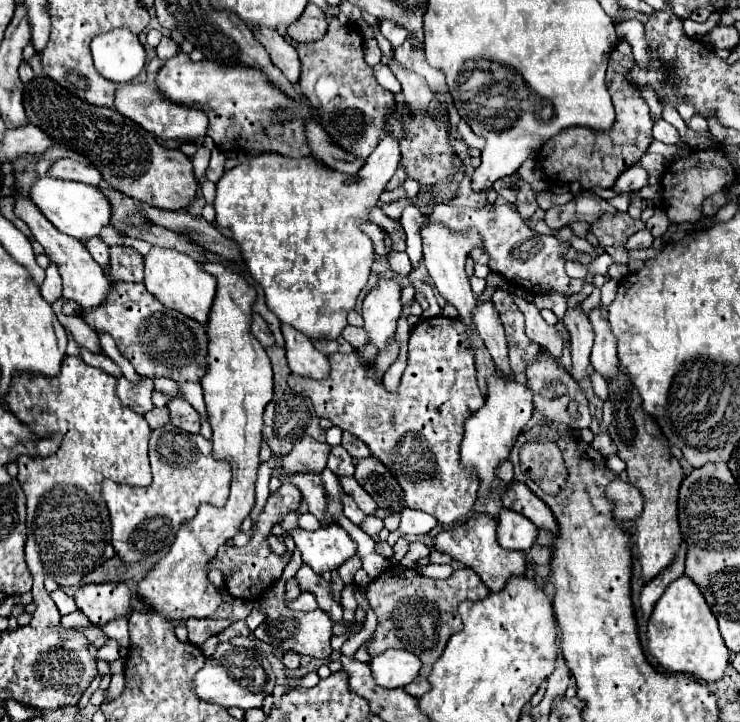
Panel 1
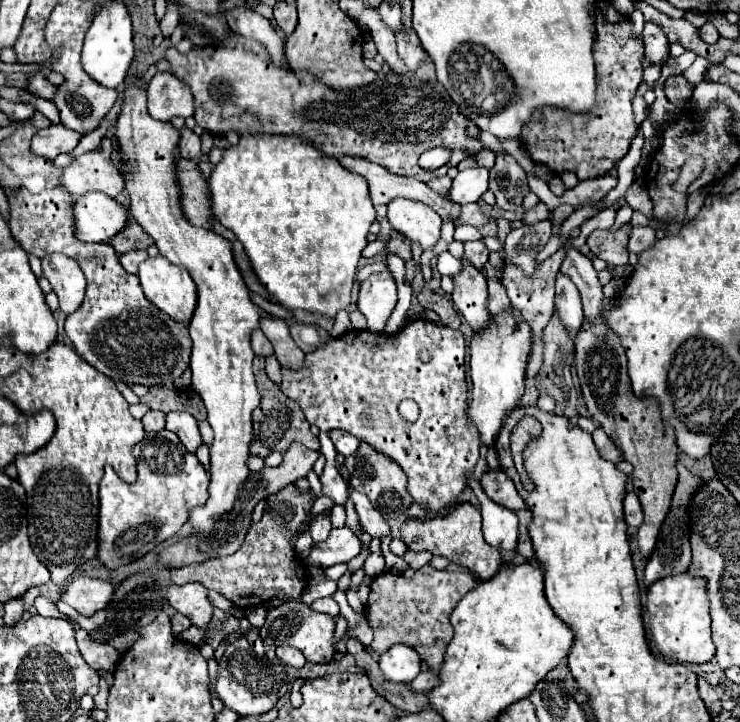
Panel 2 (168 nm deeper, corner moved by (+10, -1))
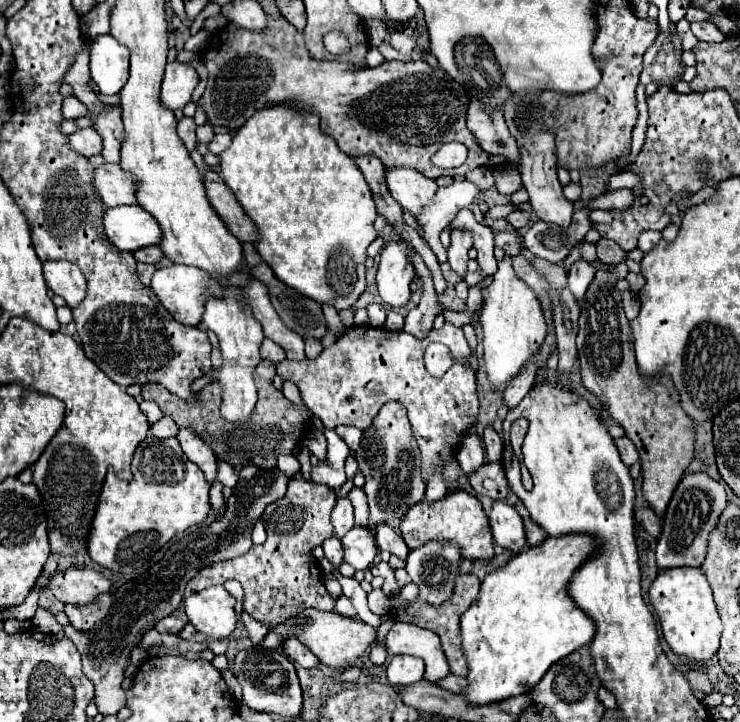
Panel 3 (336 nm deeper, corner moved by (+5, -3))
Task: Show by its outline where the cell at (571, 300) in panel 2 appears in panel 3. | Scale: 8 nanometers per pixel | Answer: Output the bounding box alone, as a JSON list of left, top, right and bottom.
[568,259,594,301]

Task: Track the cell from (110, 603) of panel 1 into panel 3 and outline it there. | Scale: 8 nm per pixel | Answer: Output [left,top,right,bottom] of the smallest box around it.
[38,567,110,605]

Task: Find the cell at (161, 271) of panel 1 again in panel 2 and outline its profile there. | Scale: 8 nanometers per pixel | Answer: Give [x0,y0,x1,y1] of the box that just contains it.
[139,255,197,323]

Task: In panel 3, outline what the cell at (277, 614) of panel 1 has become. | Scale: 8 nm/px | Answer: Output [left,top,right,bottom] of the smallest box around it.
[262,609,376,669]

